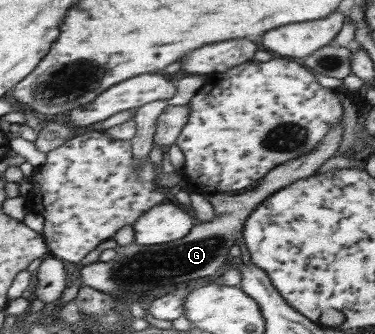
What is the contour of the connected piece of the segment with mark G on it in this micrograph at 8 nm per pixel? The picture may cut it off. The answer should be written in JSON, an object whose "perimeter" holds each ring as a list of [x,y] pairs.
{"perimeter":[[[336,123],[329,128],[329,131],[326,133],[324,139],[321,140],[319,147],[306,153],[305,155],[300,155],[297,159],[293,161],[287,161],[279,167],[273,167],[267,175],[264,175],[261,178],[261,183],[256,183],[251,188],[251,191],[247,193],[241,193],[241,195],[227,195],[224,192],[208,194],[204,192],[202,195],[213,208],[213,217],[204,221],[203,223],[197,222],[189,230],[189,233],[186,233],[181,239],[169,241],[169,243],[164,244],[155,244],[155,245],[137,245],[136,243],[131,242],[124,246],[116,246],[114,248],[115,258],[107,262],[93,262],[92,264],[87,264],[81,269],[81,285],[91,287],[92,289],[97,289],[101,293],[112,295],[123,295],[123,293],[139,293],[139,269],[141,269],[141,285],[161,285],[161,287],[167,287],[167,285],[175,285],[175,283],[185,283],[187,279],[197,279],[197,281],[203,279],[209,279],[210,276],[216,274],[216,270],[220,269],[221,266],[225,264],[225,260],[229,257],[227,254],[230,247],[238,244],[241,241],[242,237],[242,227],[244,221],[247,219],[247,216],[263,201],[267,199],[267,195],[275,193],[277,189],[297,181],[297,179],[304,179],[310,175],[315,174],[317,168],[320,165],[323,165],[329,157],[335,155],[337,147],[341,141],[341,133],[343,133],[343,124]]]}

